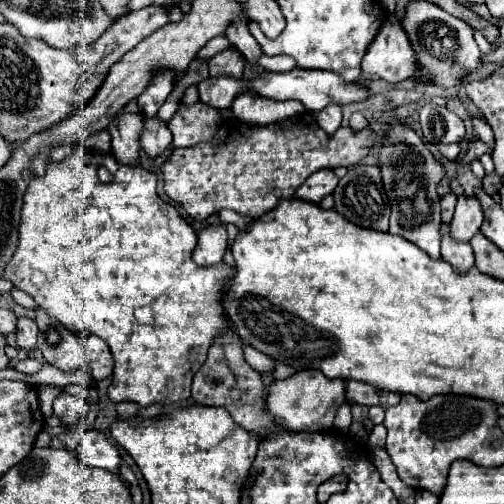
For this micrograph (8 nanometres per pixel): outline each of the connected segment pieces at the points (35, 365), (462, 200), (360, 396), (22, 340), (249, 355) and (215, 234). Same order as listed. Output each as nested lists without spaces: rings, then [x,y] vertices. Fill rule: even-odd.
[[[26,358],[26,360],[20,360],[16,366],[14,366],[14,370],[16,372],[20,372],[20,374],[36,374],[38,370],[42,368],[42,362],[40,360],[36,360],[36,358]]]
[[[458,196],[454,220],[450,224],[450,236],[454,236],[458,242],[470,242],[470,238],[480,230],[484,220],[482,204],[476,196]]]
[[[346,380],[346,400],[350,404],[386,408],[386,406],[398,404],[400,394],[380,390],[374,384],[366,384],[366,382],[358,382],[358,380]]]
[[[20,318],[18,326],[16,326],[16,342],[18,348],[32,352],[36,350],[36,336],[38,336],[38,328],[36,322],[32,318]]]
[[[244,346],[244,356],[246,356],[246,362],[258,370],[260,374],[272,374],[274,368],[276,368],[276,362],[268,356],[264,356],[262,352],[258,352],[256,348],[250,348],[250,346]]]
[[[208,226],[198,232],[198,246],[194,250],[194,262],[200,266],[212,266],[222,262],[222,256],[228,248],[228,232],[220,226]]]

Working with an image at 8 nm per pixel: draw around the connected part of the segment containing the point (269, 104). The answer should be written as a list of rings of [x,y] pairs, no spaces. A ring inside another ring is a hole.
[[[240,96],[232,104],[232,112],[236,118],[254,124],[254,126],[266,126],[266,124],[276,124],[286,118],[292,118],[300,112],[304,112],[302,104],[296,100],[262,100],[260,96]]]

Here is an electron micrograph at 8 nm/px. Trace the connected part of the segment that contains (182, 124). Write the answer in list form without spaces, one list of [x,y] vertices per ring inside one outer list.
[[[202,102],[190,108],[180,104],[174,118],[168,122],[168,128],[174,136],[172,146],[186,148],[198,144],[200,140],[212,140],[216,136],[218,124],[220,124],[220,114],[214,108]]]

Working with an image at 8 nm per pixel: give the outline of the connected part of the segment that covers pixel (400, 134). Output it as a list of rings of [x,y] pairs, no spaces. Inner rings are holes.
[[[398,120],[390,122],[392,130],[384,138],[384,148],[380,152],[380,168],[384,178],[384,188],[390,198],[390,234],[398,234],[408,242],[422,248],[430,258],[440,258],[440,196],[436,192],[440,180],[444,178],[444,168],[434,160],[430,150],[422,144],[420,136],[402,126]]]

